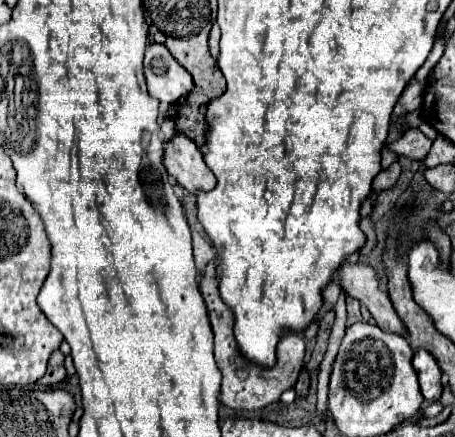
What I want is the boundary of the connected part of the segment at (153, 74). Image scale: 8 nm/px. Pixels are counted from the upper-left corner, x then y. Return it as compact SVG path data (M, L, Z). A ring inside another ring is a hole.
M148 44L144 58L144 76L148 94L160 102L172 104L192 90L192 76L162 44Z

